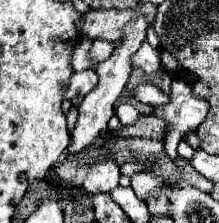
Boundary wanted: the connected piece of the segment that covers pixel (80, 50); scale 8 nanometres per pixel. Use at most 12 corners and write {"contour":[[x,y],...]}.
{"contour":[[79,40],[71,56],[74,71],[96,69],[88,52],[92,41]]}

